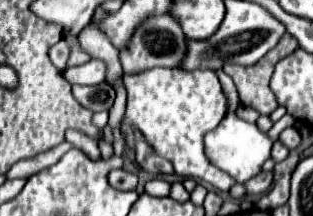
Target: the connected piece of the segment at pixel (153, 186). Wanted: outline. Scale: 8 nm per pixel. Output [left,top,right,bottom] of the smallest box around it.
[145,180,171,196]

